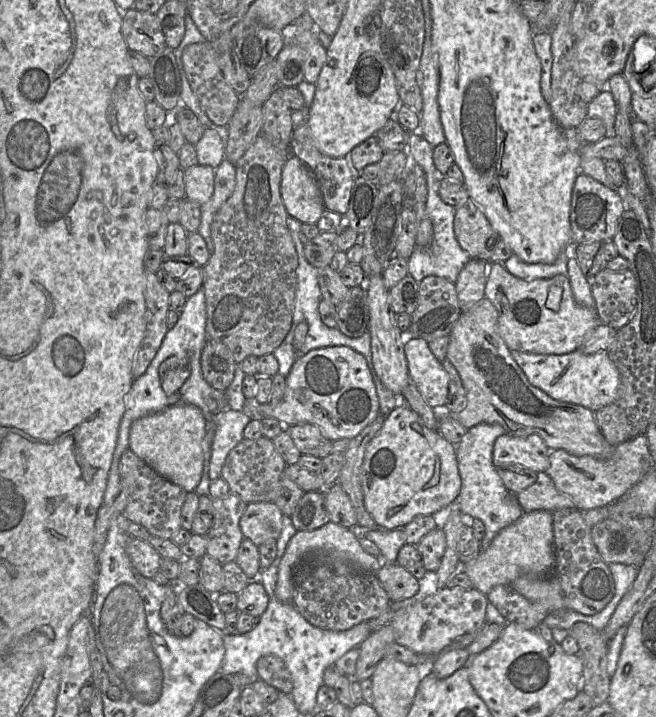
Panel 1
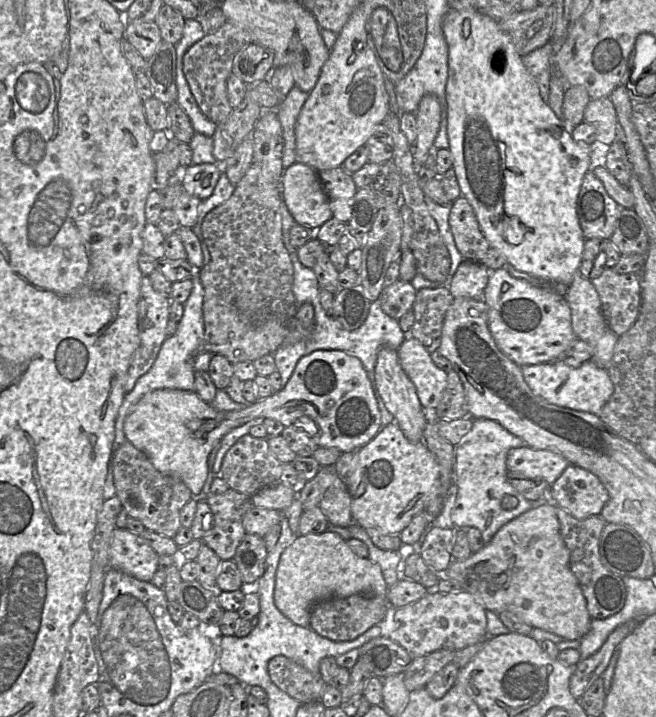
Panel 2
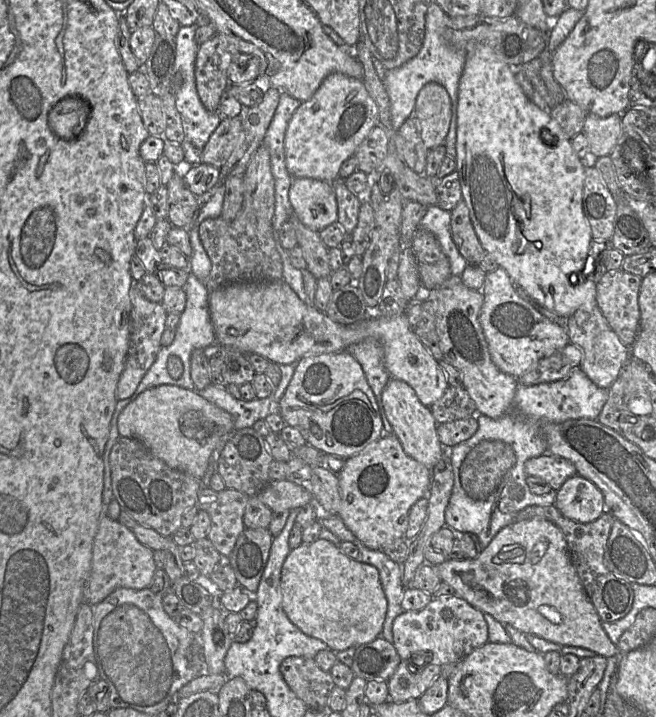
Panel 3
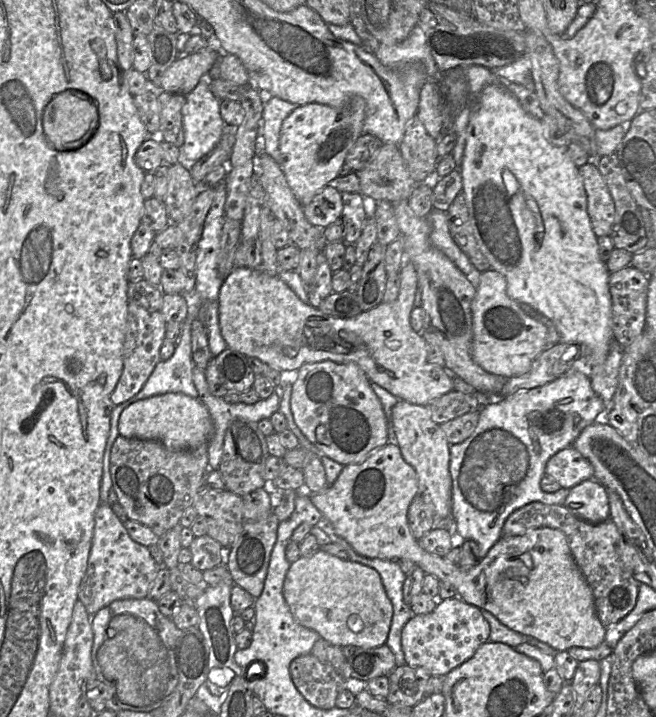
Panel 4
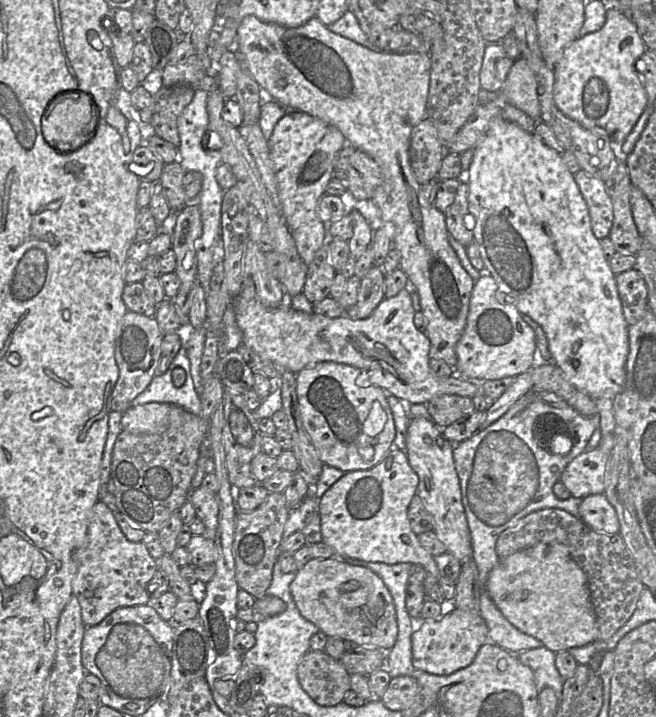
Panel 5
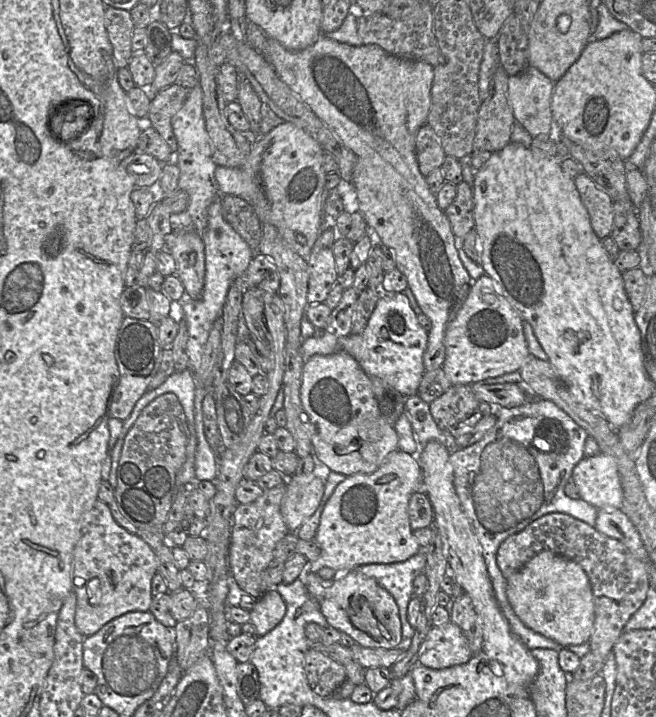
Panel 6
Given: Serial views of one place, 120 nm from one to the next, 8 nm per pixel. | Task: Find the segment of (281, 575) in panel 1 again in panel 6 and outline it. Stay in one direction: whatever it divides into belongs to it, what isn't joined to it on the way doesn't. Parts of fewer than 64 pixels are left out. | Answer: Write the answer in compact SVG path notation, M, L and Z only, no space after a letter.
M305 571L298 579L318 601L330 627L344 632L366 648L396 648L402 639L398 606L392 595L373 578L349 571L340 579L325 580L318 573Z

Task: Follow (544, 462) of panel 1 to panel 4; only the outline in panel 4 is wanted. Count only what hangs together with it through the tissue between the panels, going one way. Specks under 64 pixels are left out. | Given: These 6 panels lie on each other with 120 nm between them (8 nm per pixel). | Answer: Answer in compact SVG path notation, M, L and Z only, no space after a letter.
M574 447L558 451L547 462L545 475L553 477L562 488L571 489L579 483L593 479L593 466Z

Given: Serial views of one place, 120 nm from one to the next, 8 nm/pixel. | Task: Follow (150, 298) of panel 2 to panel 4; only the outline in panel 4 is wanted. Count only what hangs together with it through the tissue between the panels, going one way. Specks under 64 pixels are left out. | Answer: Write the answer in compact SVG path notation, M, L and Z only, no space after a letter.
M128 302L126 332L123 344L123 370L111 394L114 405L135 396L160 360L160 348L165 339L166 321L160 311L149 311L135 303Z

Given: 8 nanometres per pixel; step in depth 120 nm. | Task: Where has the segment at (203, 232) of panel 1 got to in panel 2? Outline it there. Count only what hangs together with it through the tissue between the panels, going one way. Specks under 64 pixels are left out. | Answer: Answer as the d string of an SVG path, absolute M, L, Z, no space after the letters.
M224 172L221 173L219 180L214 188L214 191L211 196L207 199L202 200L198 206L198 218L196 224L191 228L194 234L197 236L202 253L203 253L203 263L204 265L210 261L210 252L205 243L204 237L201 231L201 225L204 217L208 212L213 210L215 207L222 205L225 201L227 201L233 191L235 186L229 181L228 177Z

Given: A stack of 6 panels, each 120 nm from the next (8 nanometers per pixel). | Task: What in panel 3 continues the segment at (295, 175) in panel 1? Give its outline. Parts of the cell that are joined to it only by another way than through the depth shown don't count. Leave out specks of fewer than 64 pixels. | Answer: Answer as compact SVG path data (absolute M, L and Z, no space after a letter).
M293 178L289 201L299 220L317 232L338 219L336 194L331 182Z

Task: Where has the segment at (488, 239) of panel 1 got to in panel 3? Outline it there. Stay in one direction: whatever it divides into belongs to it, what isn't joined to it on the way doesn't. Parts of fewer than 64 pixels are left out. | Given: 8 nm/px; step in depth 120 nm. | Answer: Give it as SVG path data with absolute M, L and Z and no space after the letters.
M461 199L451 210L450 228L452 239L459 253L470 264L479 264L484 249L474 230L469 210Z

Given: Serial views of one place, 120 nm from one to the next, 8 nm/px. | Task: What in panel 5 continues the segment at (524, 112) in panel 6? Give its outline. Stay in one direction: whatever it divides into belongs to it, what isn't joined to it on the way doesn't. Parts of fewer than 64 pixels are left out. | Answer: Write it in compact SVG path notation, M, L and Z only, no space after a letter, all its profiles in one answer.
M521 56L515 60L501 89L502 104L508 102L534 120L541 121L537 88L536 76L527 60Z

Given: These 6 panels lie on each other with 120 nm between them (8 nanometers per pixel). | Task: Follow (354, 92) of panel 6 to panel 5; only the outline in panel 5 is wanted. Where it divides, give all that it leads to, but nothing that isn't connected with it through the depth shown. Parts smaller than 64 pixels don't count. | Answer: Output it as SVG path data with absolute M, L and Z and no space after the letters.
M248 15L241 21L236 35L236 49L243 55L256 82L283 107L319 118L337 127L347 144L372 157L383 173L383 183L371 200L381 210L383 221L395 225L393 247L401 254L400 268L416 288L421 312L426 320L430 340L430 359L440 359L451 367L457 364L456 344L467 320L470 296L475 281L463 268L448 241L445 213L434 206L425 207L418 200L420 184L409 160L410 136L413 128L427 118L431 58L422 52L392 53L372 50L330 31L317 16L296 28L261 21Z

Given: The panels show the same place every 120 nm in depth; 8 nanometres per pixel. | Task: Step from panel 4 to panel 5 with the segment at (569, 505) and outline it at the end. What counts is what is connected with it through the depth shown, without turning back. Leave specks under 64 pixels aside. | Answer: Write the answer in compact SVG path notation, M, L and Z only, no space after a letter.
M605 494L589 495L581 500L579 518L592 529L606 534L619 534L619 521Z

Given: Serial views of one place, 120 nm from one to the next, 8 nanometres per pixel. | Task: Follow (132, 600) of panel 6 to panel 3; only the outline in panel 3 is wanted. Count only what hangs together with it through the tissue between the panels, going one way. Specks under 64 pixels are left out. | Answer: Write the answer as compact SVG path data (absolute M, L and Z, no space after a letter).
M103 512L94 538L92 565L84 601L95 605L118 588L144 589L151 585L155 570L153 550L140 543L131 529Z

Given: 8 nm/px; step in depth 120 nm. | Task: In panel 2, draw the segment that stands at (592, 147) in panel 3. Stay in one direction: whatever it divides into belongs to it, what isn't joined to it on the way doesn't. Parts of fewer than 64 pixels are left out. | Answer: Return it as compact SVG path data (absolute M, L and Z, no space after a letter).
M608 96L589 101L584 111L584 121L595 128L597 141L610 146L618 138L616 110Z

